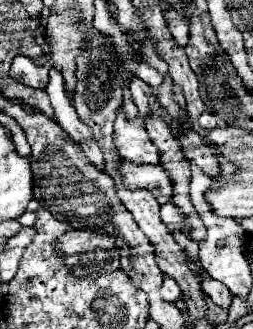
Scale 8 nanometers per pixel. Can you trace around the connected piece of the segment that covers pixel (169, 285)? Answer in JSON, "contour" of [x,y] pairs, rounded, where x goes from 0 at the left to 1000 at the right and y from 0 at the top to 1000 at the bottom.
{"contour":[[[652,839],[644,869],[636,869],[636,900],[644,900],[644,912],[660,912],[660,918],[700,918],[700,912],[715,906],[715,875],[708,875],[708,863],[700,863],[692,851],[676,851],[668,839]]]}

